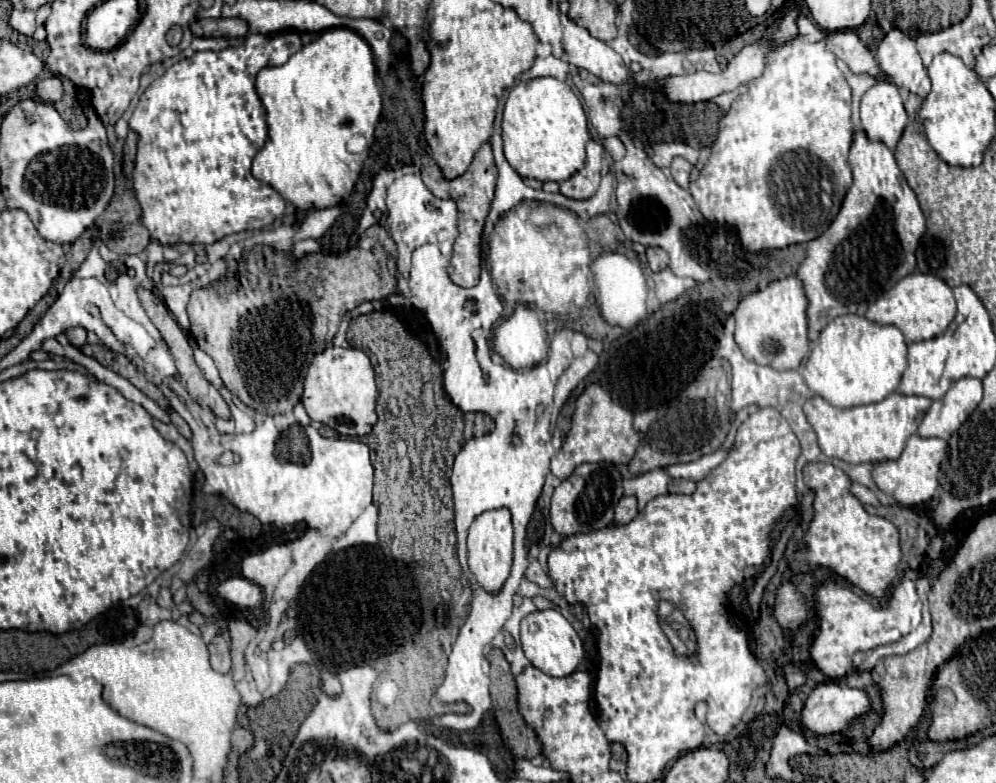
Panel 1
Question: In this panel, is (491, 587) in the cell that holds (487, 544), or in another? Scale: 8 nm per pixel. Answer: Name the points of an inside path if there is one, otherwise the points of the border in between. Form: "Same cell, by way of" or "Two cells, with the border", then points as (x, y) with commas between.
Same cell, by way of (490, 565)

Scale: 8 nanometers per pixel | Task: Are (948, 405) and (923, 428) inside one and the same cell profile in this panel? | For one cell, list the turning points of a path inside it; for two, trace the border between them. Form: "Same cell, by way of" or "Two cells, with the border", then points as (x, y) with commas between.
Same cell, by way of (939, 425)

